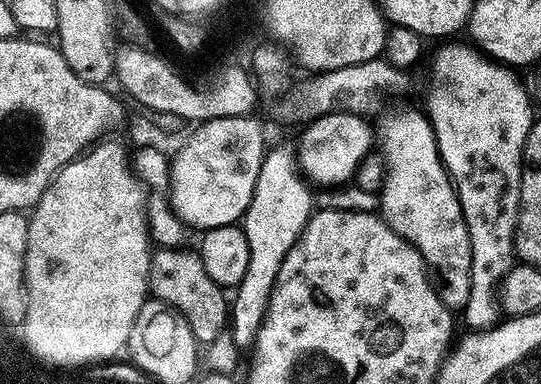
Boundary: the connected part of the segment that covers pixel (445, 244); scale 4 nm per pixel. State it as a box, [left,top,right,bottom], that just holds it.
[379,112,471,314]

